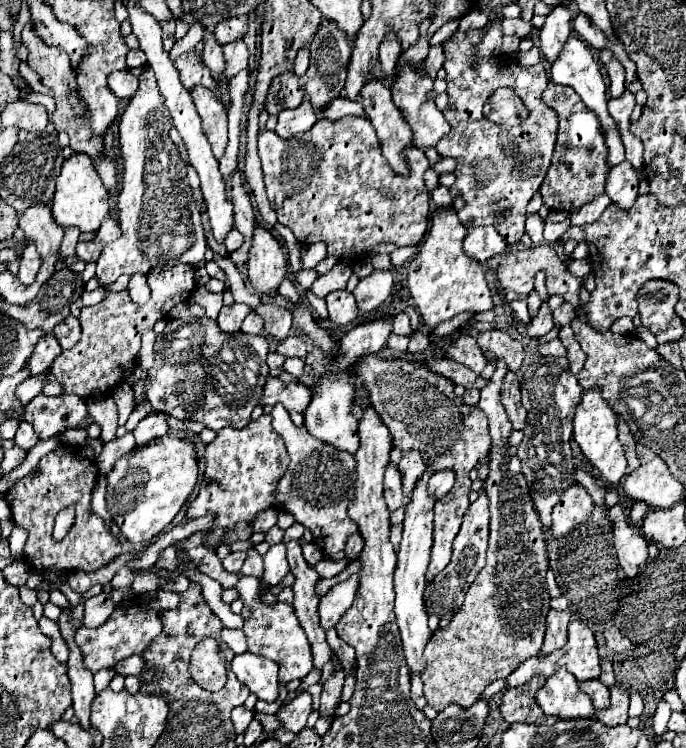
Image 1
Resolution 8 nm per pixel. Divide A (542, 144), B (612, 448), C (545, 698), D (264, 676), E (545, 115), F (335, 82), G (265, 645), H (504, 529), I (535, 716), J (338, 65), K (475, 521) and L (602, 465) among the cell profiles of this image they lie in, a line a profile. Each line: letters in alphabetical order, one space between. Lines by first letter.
A E
B L
C
D
F J
G
H
I
K

